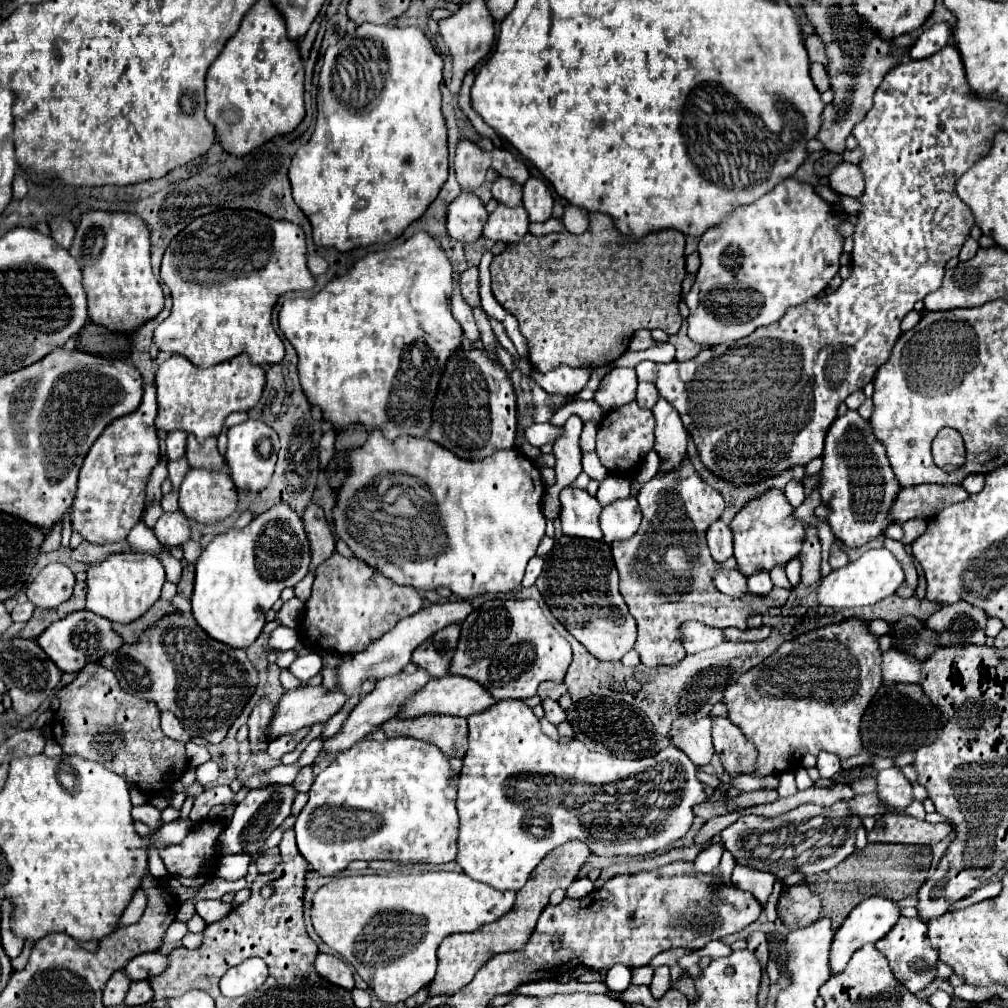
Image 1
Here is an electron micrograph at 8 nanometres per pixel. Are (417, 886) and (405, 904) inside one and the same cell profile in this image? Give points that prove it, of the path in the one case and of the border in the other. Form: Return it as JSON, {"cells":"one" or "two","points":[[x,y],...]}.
{"cells":"one","points":[[412,895]]}

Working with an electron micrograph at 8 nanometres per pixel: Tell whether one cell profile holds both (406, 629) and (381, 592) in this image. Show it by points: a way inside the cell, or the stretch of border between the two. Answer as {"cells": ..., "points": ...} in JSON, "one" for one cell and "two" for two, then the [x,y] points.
{"cells":"two","points":[[379,638],[390,632],[391,628],[394,628],[395,624],[398,624],[402,619],[415,615],[424,606]]}

